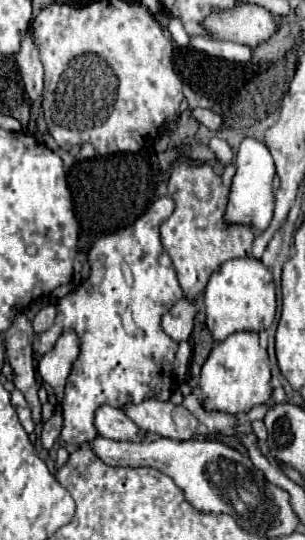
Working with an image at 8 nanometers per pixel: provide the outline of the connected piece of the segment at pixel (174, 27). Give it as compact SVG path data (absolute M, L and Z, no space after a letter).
M171 18L169 20L169 32L171 32L173 40L177 42L177 46L187 46L189 44L189 34L185 32L183 24L177 18Z

